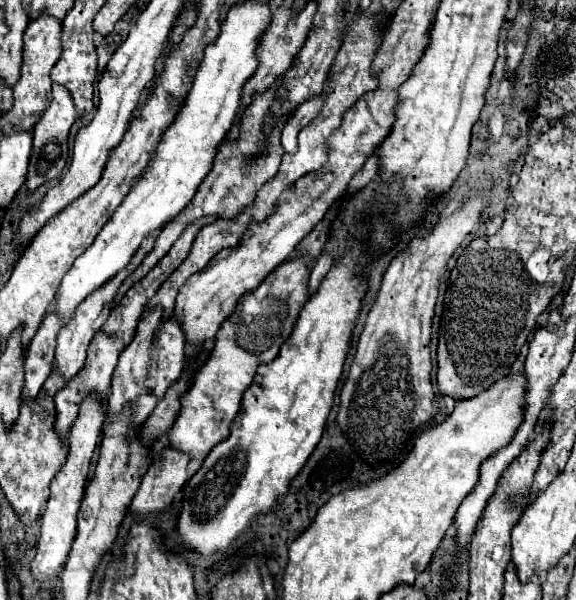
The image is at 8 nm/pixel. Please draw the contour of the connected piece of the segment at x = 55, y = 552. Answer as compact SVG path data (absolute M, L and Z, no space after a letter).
M87 396L85 402L81 404L79 418L75 420L71 434L69 434L67 462L51 482L51 496L49 496L49 502L47 502L47 510L41 518L41 536L39 536L39 542L37 542L37 556L31 562L31 572L33 572L33 578L37 578L37 582L57 580L65 562L67 562L73 538L77 534L77 512L79 512L81 498L83 498L85 484L87 484L89 462L91 462L93 452L95 452L97 440L101 436L103 420L105 420L105 414L103 414L101 402L93 396Z

